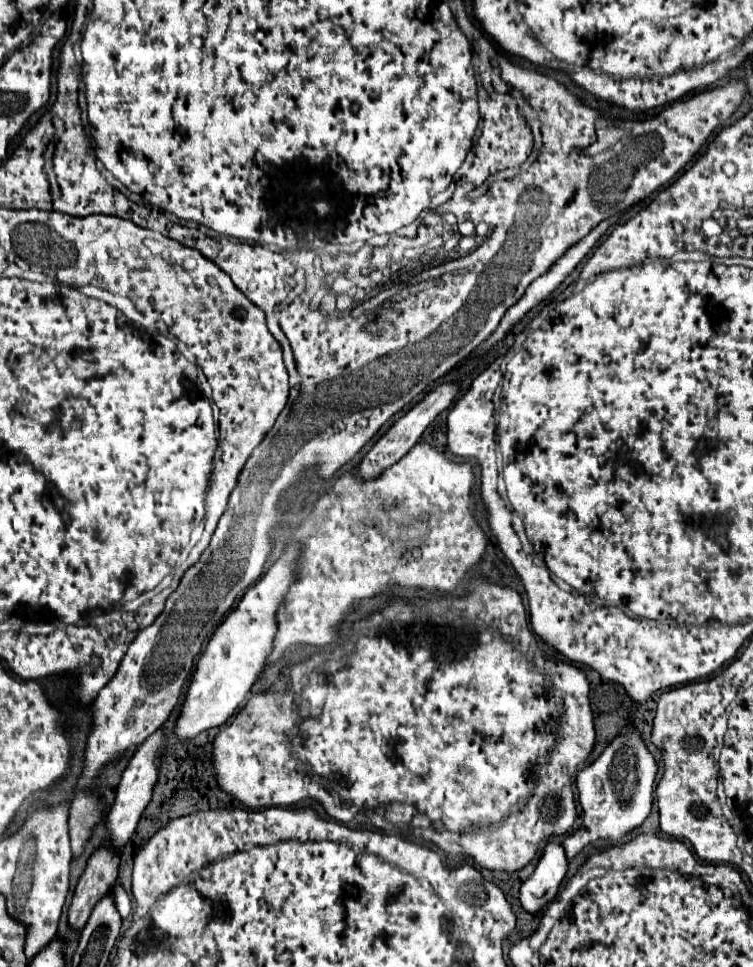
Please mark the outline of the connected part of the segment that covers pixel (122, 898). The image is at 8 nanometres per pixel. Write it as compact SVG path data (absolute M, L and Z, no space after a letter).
M119 884L113 888L113 894L115 894L115 906L117 906L119 914L123 918L127 918L131 914L131 898L129 898L129 894Z

